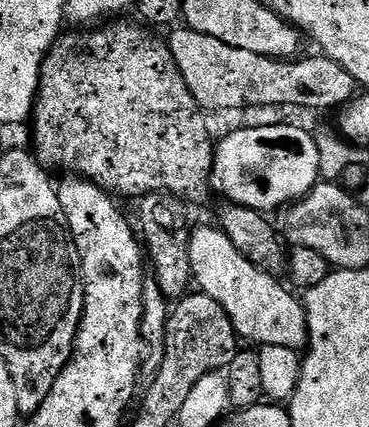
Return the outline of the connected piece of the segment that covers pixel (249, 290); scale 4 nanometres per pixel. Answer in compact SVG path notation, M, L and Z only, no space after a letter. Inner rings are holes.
M209 225L194 228L189 238L189 250L196 288L227 311L242 342L257 347L278 345L298 351L308 346L309 324L302 298L292 288L284 289L274 274L255 267L255 263L239 255L239 251L235 251L235 243L231 243L220 228L213 226L212 229Z

